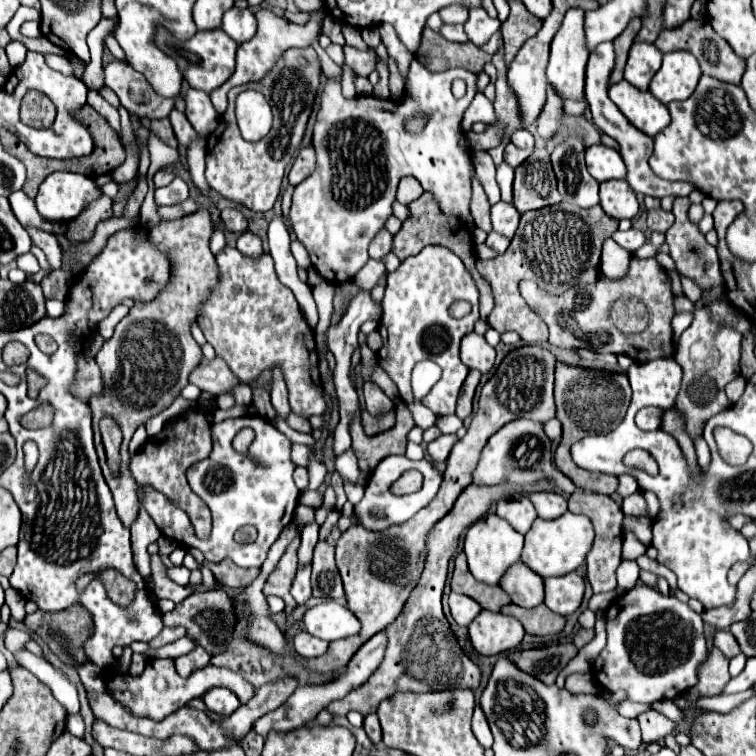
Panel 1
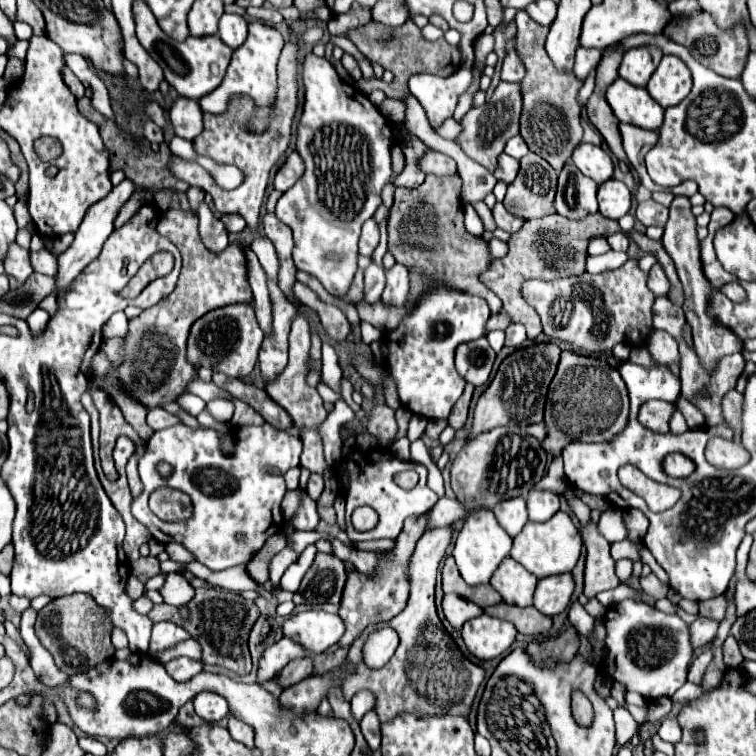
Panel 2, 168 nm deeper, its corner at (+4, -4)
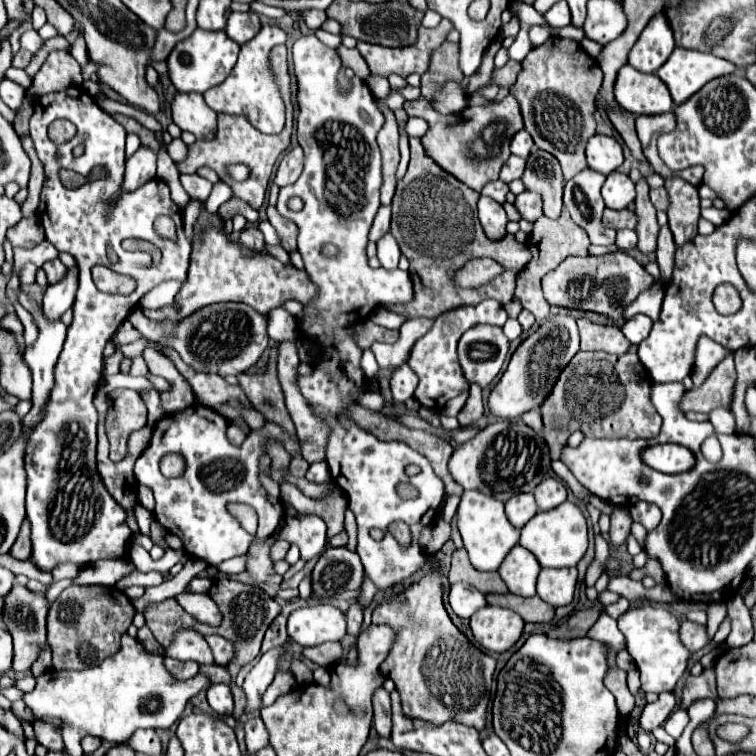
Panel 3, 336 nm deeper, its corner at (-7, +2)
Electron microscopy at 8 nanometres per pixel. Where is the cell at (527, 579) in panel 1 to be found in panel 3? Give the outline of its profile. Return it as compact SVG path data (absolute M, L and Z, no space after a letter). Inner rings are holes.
M515 545L515 549L511 549L503 565L499 567L499 575L505 581L507 589L513 595L521 595L521 597L537 595L535 585L539 571L541 571L539 561L533 557L533 553L529 553L521 545Z

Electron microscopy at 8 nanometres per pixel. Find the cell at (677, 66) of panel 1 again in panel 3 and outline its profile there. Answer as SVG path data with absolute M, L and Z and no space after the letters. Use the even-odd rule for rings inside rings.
M675 47L667 63L657 71L659 79L667 85L675 105L687 101L713 77L727 73L735 73L735 67L729 61L683 47Z

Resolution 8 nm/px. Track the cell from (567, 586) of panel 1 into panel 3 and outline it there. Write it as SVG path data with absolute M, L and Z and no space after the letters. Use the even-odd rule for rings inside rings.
M577 567L541 569L537 581L537 595L553 607L569 605L575 595L575 585L577 585Z

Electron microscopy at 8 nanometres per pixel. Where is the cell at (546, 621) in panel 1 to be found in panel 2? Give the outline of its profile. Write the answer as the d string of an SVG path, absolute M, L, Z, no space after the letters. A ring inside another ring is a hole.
M496 603L492 607L484 607L484 613L512 621L514 627L524 635L548 633L552 627L552 619L536 611L536 607L512 607L508 603Z

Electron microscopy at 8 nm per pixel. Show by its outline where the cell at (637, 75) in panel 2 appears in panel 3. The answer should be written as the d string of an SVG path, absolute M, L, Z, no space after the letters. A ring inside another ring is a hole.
M655 15L629 53L629 65L641 73L655 73L675 49L675 39L665 15Z

